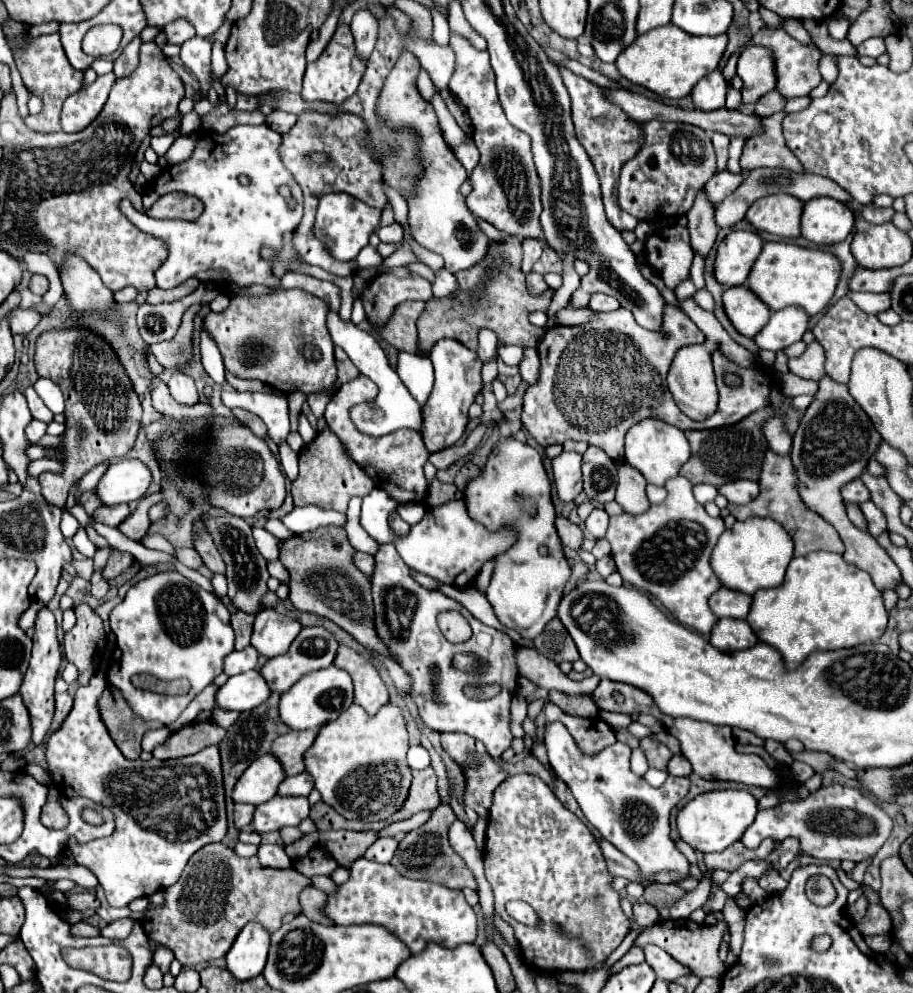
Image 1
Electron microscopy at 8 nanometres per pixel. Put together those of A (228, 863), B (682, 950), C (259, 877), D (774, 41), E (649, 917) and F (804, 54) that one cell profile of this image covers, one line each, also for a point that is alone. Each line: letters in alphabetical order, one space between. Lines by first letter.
A C
B
D F
E

